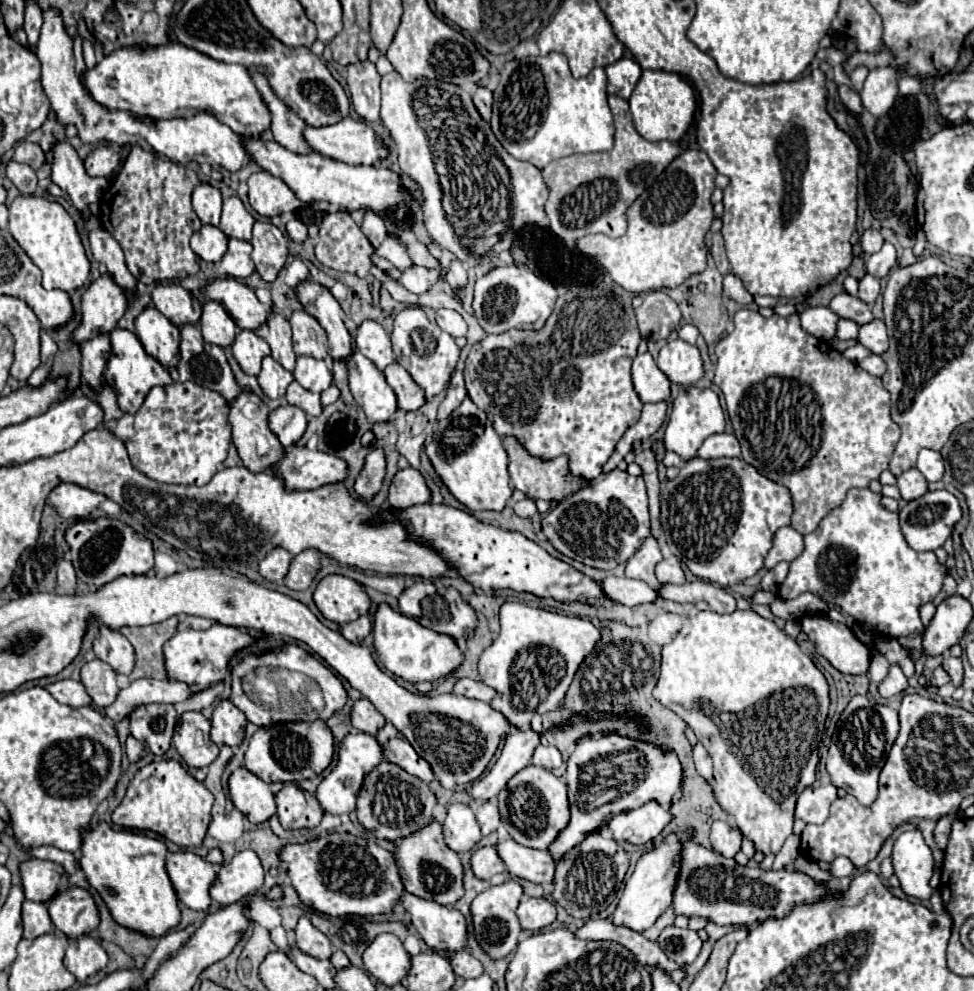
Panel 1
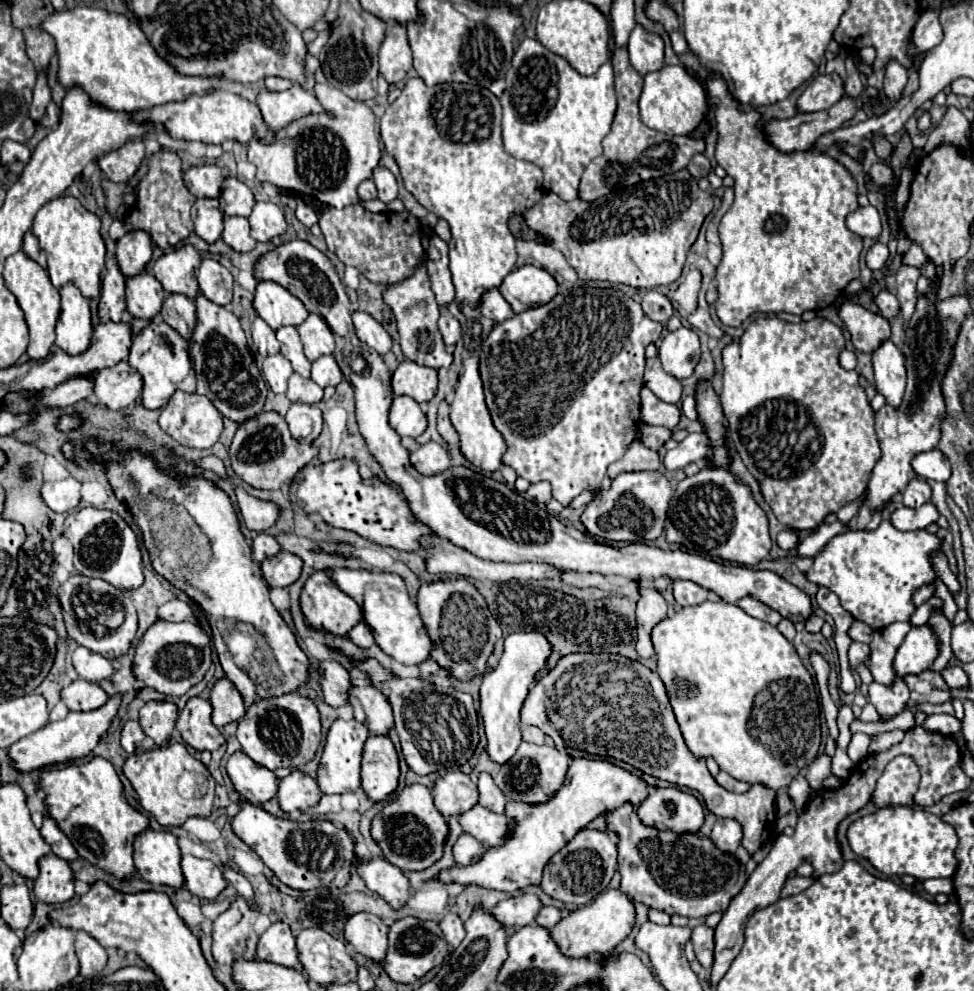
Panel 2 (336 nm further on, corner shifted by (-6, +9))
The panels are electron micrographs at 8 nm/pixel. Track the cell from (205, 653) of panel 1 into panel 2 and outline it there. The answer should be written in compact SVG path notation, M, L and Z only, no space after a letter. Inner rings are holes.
M160 619L144 633L140 645L136 647L134 673L136 679L146 683L146 687L152 687L166 695L184 695L190 687L204 679L210 661L212 661L210 637L198 623L192 621L170 623Z

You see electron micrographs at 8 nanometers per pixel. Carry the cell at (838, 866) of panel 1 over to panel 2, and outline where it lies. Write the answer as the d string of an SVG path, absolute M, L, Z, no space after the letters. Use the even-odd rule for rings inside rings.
M794 875L792 879L786 881L786 885L784 885L784 889L782 889L782 897L798 895L798 893L802 893L804 889L808 889L812 883L814 883L814 877L800 877L800 875Z

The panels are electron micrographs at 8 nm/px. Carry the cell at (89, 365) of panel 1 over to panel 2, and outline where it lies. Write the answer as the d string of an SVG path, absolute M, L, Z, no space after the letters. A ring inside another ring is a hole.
M118 265L108 269L102 291L100 291L100 303L98 303L98 317L100 321L116 321L120 323L126 311L126 297L124 297L124 275L120 273Z

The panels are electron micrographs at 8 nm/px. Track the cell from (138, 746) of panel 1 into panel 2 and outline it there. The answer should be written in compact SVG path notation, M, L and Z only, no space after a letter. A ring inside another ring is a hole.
M128 721L122 729L122 747L126 753L136 753L140 749L140 743L144 741L144 731L138 721Z

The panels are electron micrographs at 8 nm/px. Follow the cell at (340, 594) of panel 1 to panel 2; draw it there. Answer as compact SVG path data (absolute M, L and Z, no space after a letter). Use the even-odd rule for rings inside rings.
M316 571L308 577L308 581L302 589L302 595L300 595L300 605L302 605L308 625L312 625L316 629L326 629L334 635L346 635L356 623L362 621L360 605L332 581L328 571Z

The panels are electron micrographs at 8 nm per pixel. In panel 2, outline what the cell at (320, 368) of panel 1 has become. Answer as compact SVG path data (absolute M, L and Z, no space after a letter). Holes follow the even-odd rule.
M324 355L312 363L312 381L320 387L338 385L342 381L342 371L338 369L338 363L332 355Z

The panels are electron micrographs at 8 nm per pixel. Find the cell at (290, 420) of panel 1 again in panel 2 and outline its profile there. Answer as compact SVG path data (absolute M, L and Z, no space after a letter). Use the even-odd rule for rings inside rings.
M292 403L286 413L286 423L294 439L312 443L322 431L322 411L308 403Z

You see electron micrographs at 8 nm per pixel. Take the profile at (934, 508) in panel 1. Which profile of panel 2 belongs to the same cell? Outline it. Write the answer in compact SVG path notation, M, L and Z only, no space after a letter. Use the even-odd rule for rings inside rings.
M924 503L920 509L900 507L892 513L890 521L900 531L914 531L914 529L926 529L930 523L936 523L940 517L934 503Z

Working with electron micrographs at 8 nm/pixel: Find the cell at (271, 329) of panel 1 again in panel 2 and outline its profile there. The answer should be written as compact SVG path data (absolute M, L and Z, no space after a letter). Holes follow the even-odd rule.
M280 327L280 329L276 329L276 337L282 343L280 353L292 363L296 373L300 373L304 379L308 379L310 377L310 361L306 359L304 351L302 351L302 341L300 341L296 327Z

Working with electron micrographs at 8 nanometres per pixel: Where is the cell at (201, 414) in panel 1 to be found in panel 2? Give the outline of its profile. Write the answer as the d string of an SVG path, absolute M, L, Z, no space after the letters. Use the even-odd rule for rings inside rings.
M176 391L170 401L164 405L160 419L160 427L164 433L168 433L176 443L184 447L196 447L196 449L210 449L222 433L222 417L220 411L208 401L208 397L198 395L198 393L186 393L186 391Z

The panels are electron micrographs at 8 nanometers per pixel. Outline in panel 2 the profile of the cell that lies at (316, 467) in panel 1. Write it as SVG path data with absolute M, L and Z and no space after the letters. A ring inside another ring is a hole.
M274 411L260 413L260 417L256 417L256 421L244 421L244 425L238 427L232 447L230 447L234 473L250 487L268 489L268 491L288 487L306 465L310 465L314 459L318 459L318 453L320 453L318 447L296 441L290 435L284 417L280 417Z

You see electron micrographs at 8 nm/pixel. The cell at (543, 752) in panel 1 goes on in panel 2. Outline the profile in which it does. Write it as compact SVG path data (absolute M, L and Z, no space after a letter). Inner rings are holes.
M524 727L522 729L522 739L528 741L528 743L534 743L534 745L544 745L546 735L538 727Z

